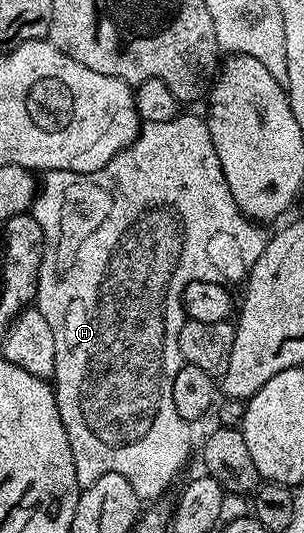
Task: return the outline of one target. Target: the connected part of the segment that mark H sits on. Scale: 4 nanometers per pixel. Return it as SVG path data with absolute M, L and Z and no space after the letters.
M180 113L179 117L168 122L145 122L140 125L139 135L105 168L88 174L74 174L68 170L48 170L42 175L41 185L35 195L33 213L37 224L41 224L43 233L43 255L41 272L37 280L35 302L38 310L49 320L53 328L55 353L55 377L53 389L65 432L69 436L69 448L73 452L73 464L77 472L77 484L81 488L93 485L101 476L120 474L133 484L140 500L159 497L179 474L179 469L187 462L191 454L192 427L181 416L177 416L177 407L173 404L173 376L177 376L180 366L184 365L181 348L177 344L177 332L181 332L185 321L183 313L183 290L197 280L212 282L219 276L219 266L229 266L229 284L244 281L252 270L253 264L265 250L268 239L263 236L252 219L241 213L239 205L229 192L225 172L221 172L221 160L217 160L217 148L213 148L211 133L206 121L195 114Z

